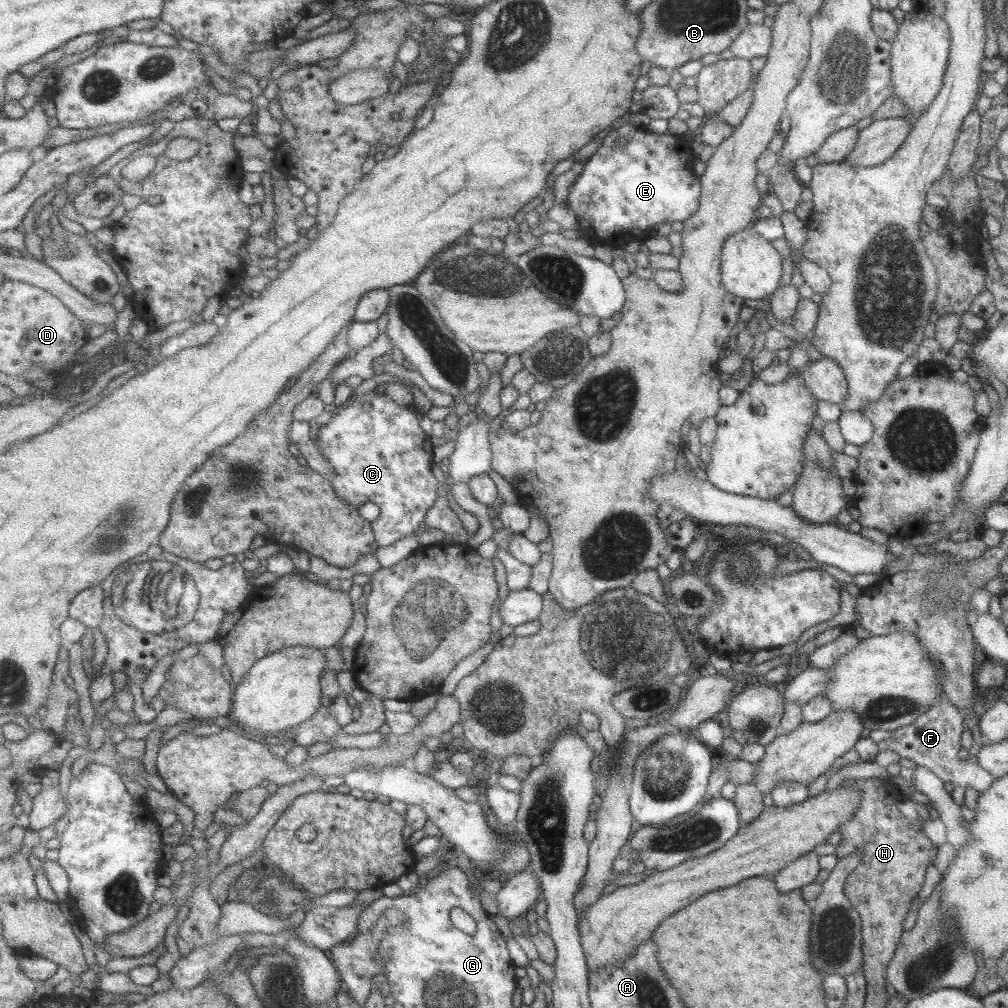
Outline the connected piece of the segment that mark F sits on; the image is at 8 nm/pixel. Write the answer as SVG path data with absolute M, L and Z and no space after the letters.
M942 694L932 708L916 717L914 722L892 731L896 737L890 736L886 740L887 748L894 750L902 758L912 760L920 767L928 767L943 782L951 782L954 786L966 789L972 788L980 793L990 788L996 778L984 768L980 768L976 762L968 760L962 752L960 740L965 729L966 724L960 709Z

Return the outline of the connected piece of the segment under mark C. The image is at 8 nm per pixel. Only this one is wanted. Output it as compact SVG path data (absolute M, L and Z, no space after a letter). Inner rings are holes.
M372 392L354 401L348 408L340 410L334 418L327 425L322 426L320 430L318 448L324 451L324 455L334 463L334 467L336 467L336 471L338 471L338 476L332 480L338 495L348 500L349 504L357 508L368 502L375 503L381 508L382 514L373 522L377 540L381 546L392 546L392 544L396 544L398 540L416 534L416 532L420 530L420 526L423 526L427 522L428 514L441 498L440 481L438 481L434 470L432 470L432 466L434 466L434 448L436 448L436 446L434 446L434 442L432 442L430 438L431 435L423 428L423 422L421 421L418 407L419 406L414 404L410 406L400 406L394 398L390 398L390 396L387 395L378 396ZM366 402L370 402L373 405L372 411L366 412L366 410L364 410L364 404L366 404Z

